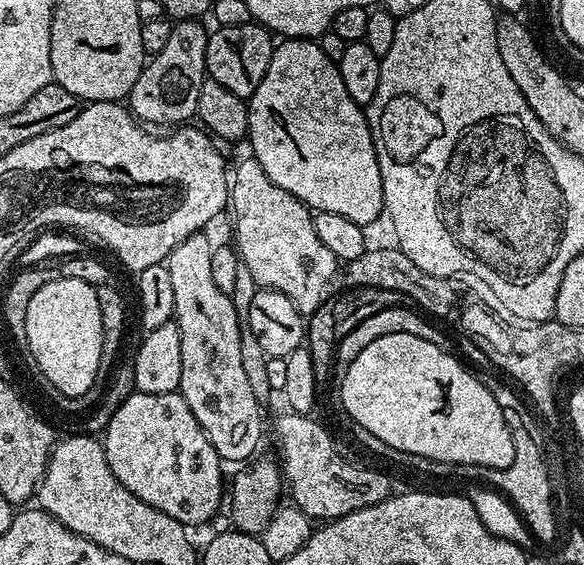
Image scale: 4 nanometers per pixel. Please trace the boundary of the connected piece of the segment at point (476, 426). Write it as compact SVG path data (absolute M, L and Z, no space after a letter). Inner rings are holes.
M394 334L373 340L349 368L342 371L339 398L355 426L365 428L385 440L389 448L425 456L451 466L475 466L485 470L504 470L513 464L513 440L507 414L499 402L457 359L446 354L438 341L421 340L421 336Z

